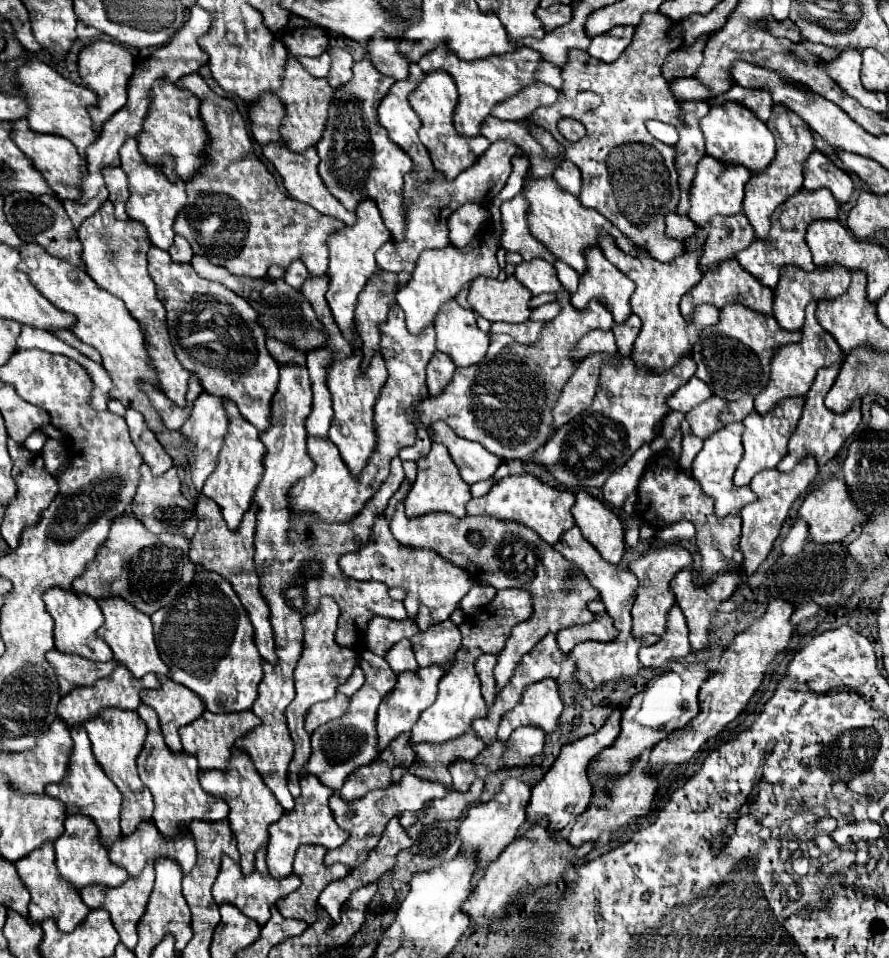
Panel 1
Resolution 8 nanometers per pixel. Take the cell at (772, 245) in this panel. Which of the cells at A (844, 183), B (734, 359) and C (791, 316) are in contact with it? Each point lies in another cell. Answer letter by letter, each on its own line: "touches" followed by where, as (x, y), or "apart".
A: touches (827, 189)
B: apart
C: touches (793, 265)

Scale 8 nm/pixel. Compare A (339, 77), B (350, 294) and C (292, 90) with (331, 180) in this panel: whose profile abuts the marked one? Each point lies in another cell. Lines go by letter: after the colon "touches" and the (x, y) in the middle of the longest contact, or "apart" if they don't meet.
A: touches (349, 80)
B: touches (379, 212)
C: touches (326, 117)

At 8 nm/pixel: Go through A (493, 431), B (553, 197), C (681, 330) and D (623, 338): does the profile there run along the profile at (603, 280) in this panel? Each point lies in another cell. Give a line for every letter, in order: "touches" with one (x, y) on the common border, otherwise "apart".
A: touches (587, 304)
B: touches (585, 258)
C: touches (622, 272)
D: touches (625, 320)

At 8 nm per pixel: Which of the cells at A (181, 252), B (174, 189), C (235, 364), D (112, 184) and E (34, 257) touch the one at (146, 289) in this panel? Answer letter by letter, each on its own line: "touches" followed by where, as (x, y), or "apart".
A: apart
B: touches (145, 227)
C: touches (165, 313)
D: touches (113, 212)
E: touches (129, 315)

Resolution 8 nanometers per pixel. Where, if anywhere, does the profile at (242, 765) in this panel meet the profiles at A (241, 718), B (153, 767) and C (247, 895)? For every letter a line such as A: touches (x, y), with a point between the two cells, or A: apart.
A: touches (224, 767)
B: touches (213, 794)
C: touches (254, 863)

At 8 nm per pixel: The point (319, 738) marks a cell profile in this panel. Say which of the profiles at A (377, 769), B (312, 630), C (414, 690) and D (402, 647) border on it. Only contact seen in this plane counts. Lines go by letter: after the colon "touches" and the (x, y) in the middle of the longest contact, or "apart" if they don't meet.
A: touches (351, 772)
B: touches (309, 756)
C: touches (377, 710)
D: touches (390, 667)

